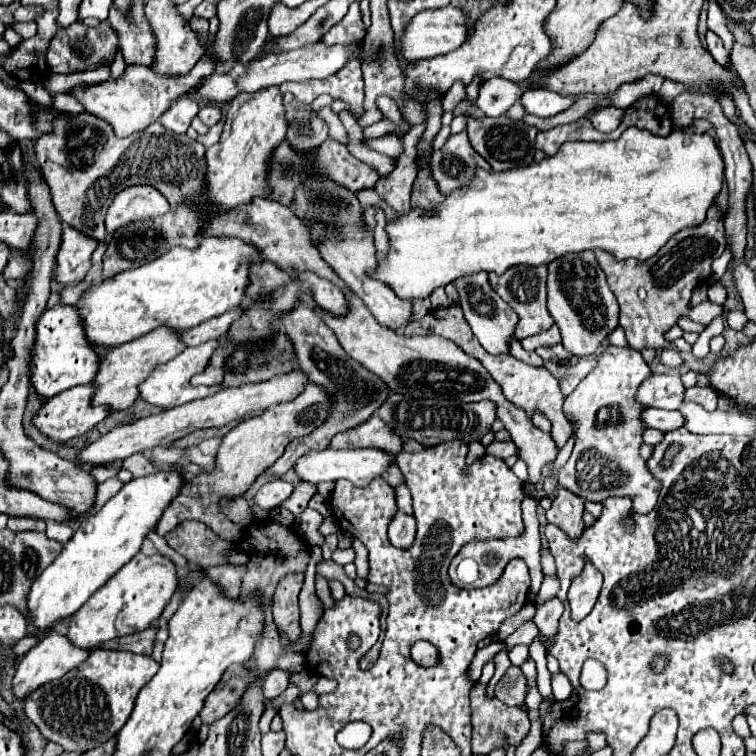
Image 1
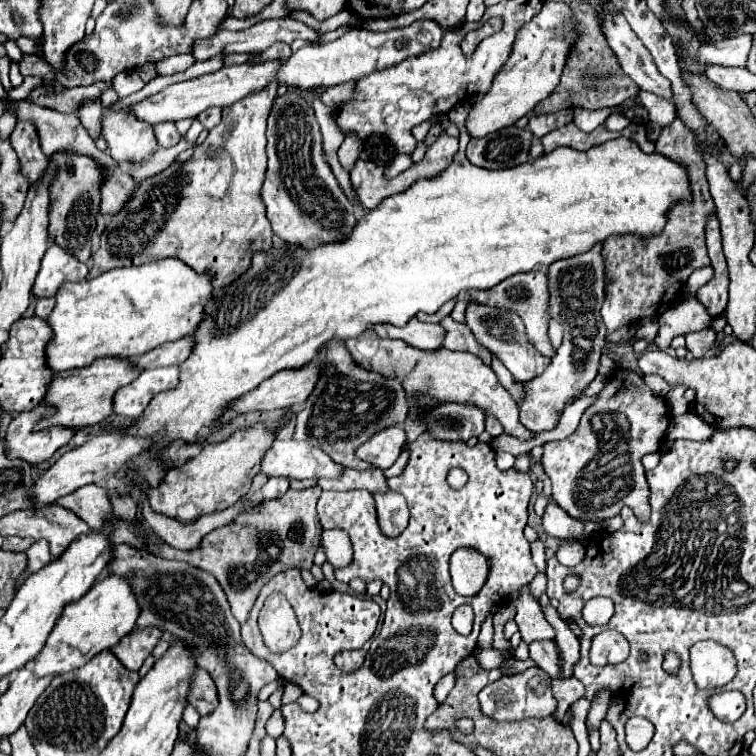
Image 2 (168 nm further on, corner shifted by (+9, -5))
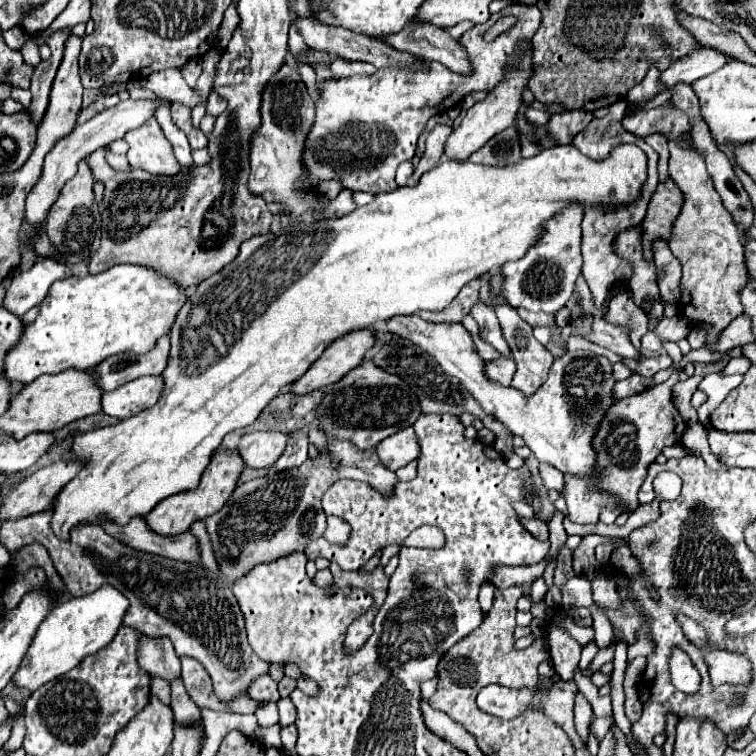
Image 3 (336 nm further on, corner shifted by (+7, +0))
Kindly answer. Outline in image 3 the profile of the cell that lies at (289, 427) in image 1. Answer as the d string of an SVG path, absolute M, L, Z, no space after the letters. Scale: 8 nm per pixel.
M219 447L213 455L211 461L207 465L207 469L201 475L201 483L197 489L191 491L183 491L183 493L175 493L167 499L163 499L159 505L155 505L155 509L151 509L151 513L145 515L147 525L159 533L159 535L177 535L189 529L189 525L197 519L205 519L213 513L217 513L231 497L231 493L235 491L235 487L239 485L239 477L241 471L245 467L243 457L237 453L237 449L225 449Z

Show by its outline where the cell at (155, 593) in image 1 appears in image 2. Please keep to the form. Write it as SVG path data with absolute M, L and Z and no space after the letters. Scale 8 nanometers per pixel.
M105 576L103 580L97 580L83 598L65 606L43 650L33 660L33 674L37 678L57 676L83 666L101 650L113 648L125 634L129 634L135 628L137 614L137 600L125 578Z

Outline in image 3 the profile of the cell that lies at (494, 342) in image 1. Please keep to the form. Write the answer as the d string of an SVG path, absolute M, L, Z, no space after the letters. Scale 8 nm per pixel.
M499 305L497 319L503 331L503 339L511 347L511 355L517 363L511 387L525 393L533 393L549 373L553 365L553 353L533 337L533 327L523 321L513 307Z

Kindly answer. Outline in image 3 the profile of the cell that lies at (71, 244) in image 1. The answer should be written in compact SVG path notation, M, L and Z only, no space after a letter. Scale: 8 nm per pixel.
M41 257L33 265L33 269L29 269L27 273L21 273L21 277L17 273L11 279L3 305L11 313L21 317L23 313L27 313L31 307L39 305L47 297L53 281L65 279L71 275L73 273L67 263L61 263L55 257Z

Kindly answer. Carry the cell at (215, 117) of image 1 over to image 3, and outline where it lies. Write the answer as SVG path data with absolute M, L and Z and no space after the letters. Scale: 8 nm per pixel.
M211 93L209 99L207 99L207 107L205 109L207 109L207 115L217 117L219 113L225 111L225 107L227 107L227 101L223 97L219 97L217 93Z

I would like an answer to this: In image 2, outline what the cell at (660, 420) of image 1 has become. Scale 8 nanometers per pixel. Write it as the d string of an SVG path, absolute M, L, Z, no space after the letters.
M687 412L683 416L671 418L671 424L667 428L667 438L669 440L679 440L679 438L689 438L689 440L709 440L713 436L713 426L703 422L701 416L695 412Z

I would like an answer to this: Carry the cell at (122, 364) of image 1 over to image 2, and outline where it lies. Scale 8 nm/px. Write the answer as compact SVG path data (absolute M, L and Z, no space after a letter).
M99 358L91 366L85 366L79 370L55 372L47 386L45 398L41 402L43 406L55 408L55 412L49 418L43 418L41 422L37 422L33 430L43 430L55 424L65 428L83 428L83 426L93 426L103 422L113 412L113 392L133 382L137 376L139 376L139 370L133 368L131 362L125 358Z

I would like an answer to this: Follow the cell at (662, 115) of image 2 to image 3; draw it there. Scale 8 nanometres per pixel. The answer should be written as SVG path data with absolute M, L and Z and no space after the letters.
M683 133L669 139L669 153L669 175L675 177L675 183L683 189L685 195L679 221L675 221L675 241L671 241L669 247L679 261L681 257L695 257L689 265L683 267L679 303L685 305L683 309L689 321L707 321L707 325L711 327L707 341L715 341L717 333L725 329L731 319L741 315L739 289L747 275L743 243L739 243L731 215L723 209L721 197L715 193L713 181L707 175L705 161L691 143L691 135Z

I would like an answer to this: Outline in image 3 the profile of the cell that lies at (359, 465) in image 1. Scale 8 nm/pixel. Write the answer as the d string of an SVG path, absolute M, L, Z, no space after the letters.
M257 431L241 437L237 445L247 467L271 467L283 455L291 435L281 431Z

